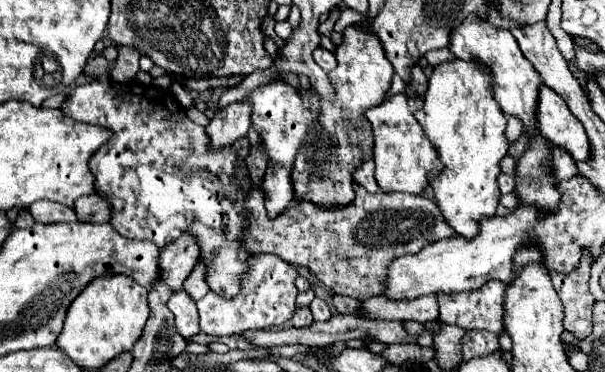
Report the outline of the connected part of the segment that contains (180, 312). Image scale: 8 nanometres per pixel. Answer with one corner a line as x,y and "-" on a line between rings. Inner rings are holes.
179,291
179,295
171,295
169,299
169,309
177,319
177,333
181,337
191,337
195,333
199,333
199,315
197,315
197,307
193,303
193,299
185,293

